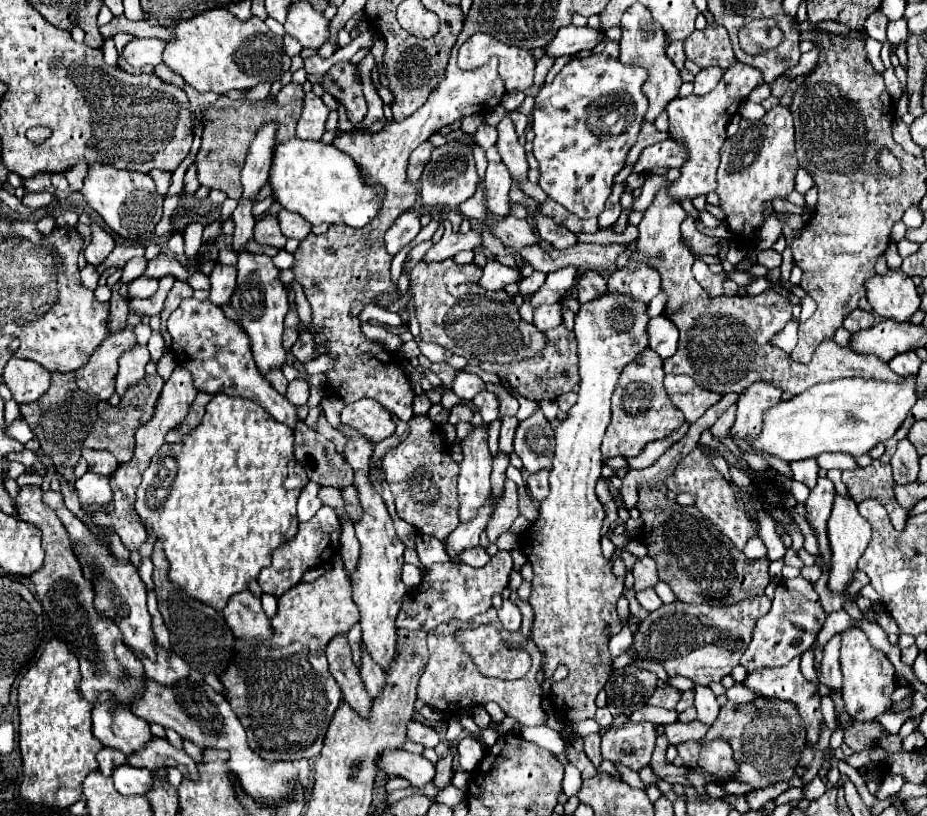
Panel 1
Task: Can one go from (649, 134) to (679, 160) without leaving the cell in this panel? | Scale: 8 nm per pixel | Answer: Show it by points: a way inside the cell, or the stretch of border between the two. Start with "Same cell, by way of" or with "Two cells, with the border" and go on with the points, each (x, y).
Two cells, with the border (634, 164), (639, 160), (641, 151), (645, 147), (672, 138)

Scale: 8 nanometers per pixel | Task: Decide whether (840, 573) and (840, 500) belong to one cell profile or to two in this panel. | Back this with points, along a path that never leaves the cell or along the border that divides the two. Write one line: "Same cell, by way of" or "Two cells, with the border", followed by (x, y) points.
Same cell, by way of (843, 537)

